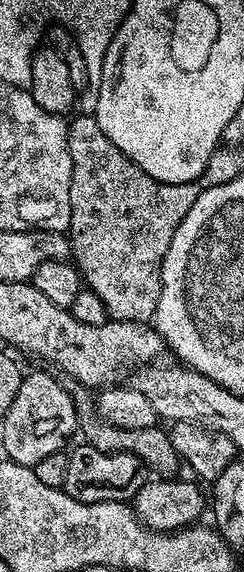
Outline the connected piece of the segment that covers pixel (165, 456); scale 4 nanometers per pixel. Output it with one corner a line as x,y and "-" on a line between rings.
61,374
59,380
62,389
66,389
66,393
70,393
70,397
74,401
78,416
78,431
81,436
84,434
83,442
87,446
103,451
134,453
143,461
149,472
160,477
172,477
179,472
176,470
182,467
180,454
174,449
171,434
165,428
163,431
163,426
157,425
150,429
118,429
118,425
110,425
96,414
96,400
89,388
84,387
77,379
66,374

